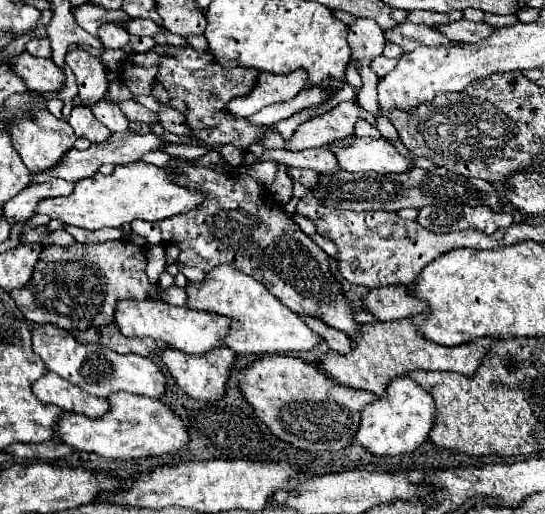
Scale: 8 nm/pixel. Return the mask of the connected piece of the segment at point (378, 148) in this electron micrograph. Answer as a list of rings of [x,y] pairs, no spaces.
[[[356,137],[354,143],[348,147],[348,149],[342,149],[342,151],[334,151],[334,147],[330,147],[330,151],[340,159],[340,165],[344,171],[350,171],[350,173],[358,173],[358,171],[376,171],[380,175],[386,175],[386,173],[408,173],[410,169],[414,169],[412,161],[404,155],[400,155],[396,151],[396,147],[392,143],[388,143],[386,139],[372,139],[372,137]]]

